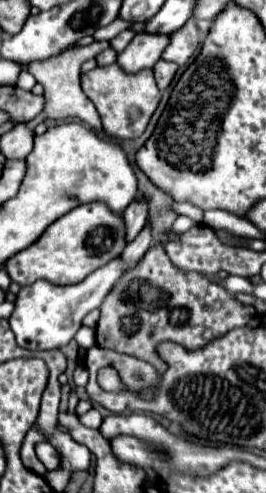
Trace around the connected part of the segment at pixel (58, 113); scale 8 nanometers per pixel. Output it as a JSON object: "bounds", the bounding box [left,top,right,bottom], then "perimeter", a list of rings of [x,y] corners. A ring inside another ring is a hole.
{"bounds":[26,41,108,131],"perimeter":[[[94,41],[92,45],[66,49],[66,53],[60,53],[58,57],[52,57],[50,61],[36,61],[34,65],[28,67],[28,71],[44,87],[44,99],[46,99],[46,105],[44,105],[42,113],[26,123],[29,129],[34,130],[38,124],[46,121],[46,119],[72,119],[72,117],[88,123],[96,131],[102,129],[102,123],[100,123],[100,117],[98,117],[98,111],[96,111],[94,103],[84,95],[84,91],[80,87],[80,67],[82,67],[84,61],[88,61],[90,57],[96,57],[106,47],[108,47],[108,41],[102,41],[102,43]]]}

